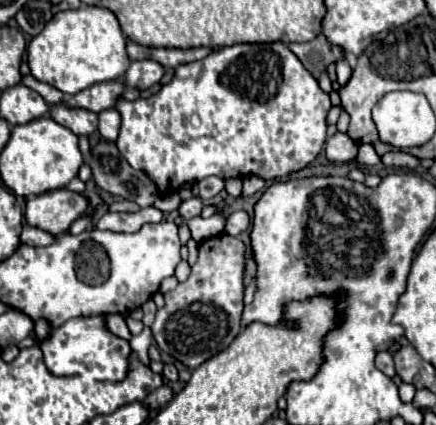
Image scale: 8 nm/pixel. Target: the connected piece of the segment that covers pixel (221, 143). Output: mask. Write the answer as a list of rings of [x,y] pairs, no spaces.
[[[284,42],[232,44],[232,46],[224,46],[224,48],[214,48],[210,52],[210,56],[206,56],[206,60],[196,60],[194,64],[180,64],[174,70],[174,78],[166,86],[162,86],[160,92],[152,94],[150,98],[138,98],[134,102],[120,100],[116,104],[116,110],[122,116],[122,128],[120,128],[116,146],[132,168],[146,172],[154,180],[154,184],[158,186],[158,192],[164,196],[176,192],[184,182],[198,182],[206,176],[218,176],[218,178],[226,180],[226,178],[244,178],[244,176],[256,174],[256,176],[262,176],[264,180],[274,180],[278,176],[288,176],[290,172],[304,168],[318,156],[318,152],[322,150],[322,146],[326,142],[326,116],[328,116],[330,106],[332,106],[330,96],[320,88],[318,80],[314,80],[314,76],[310,76],[310,72],[306,72],[306,68],[302,68],[302,62],[298,60],[298,56],[294,56],[294,52],[290,52],[290,48]]]

